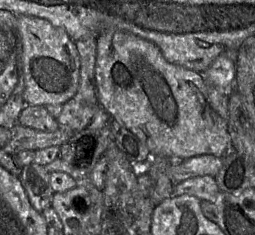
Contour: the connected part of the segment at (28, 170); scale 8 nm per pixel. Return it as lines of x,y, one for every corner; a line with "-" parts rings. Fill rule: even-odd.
33,162
23,167
19,177
30,203
40,213
52,207
55,192
51,187
50,174
44,166

